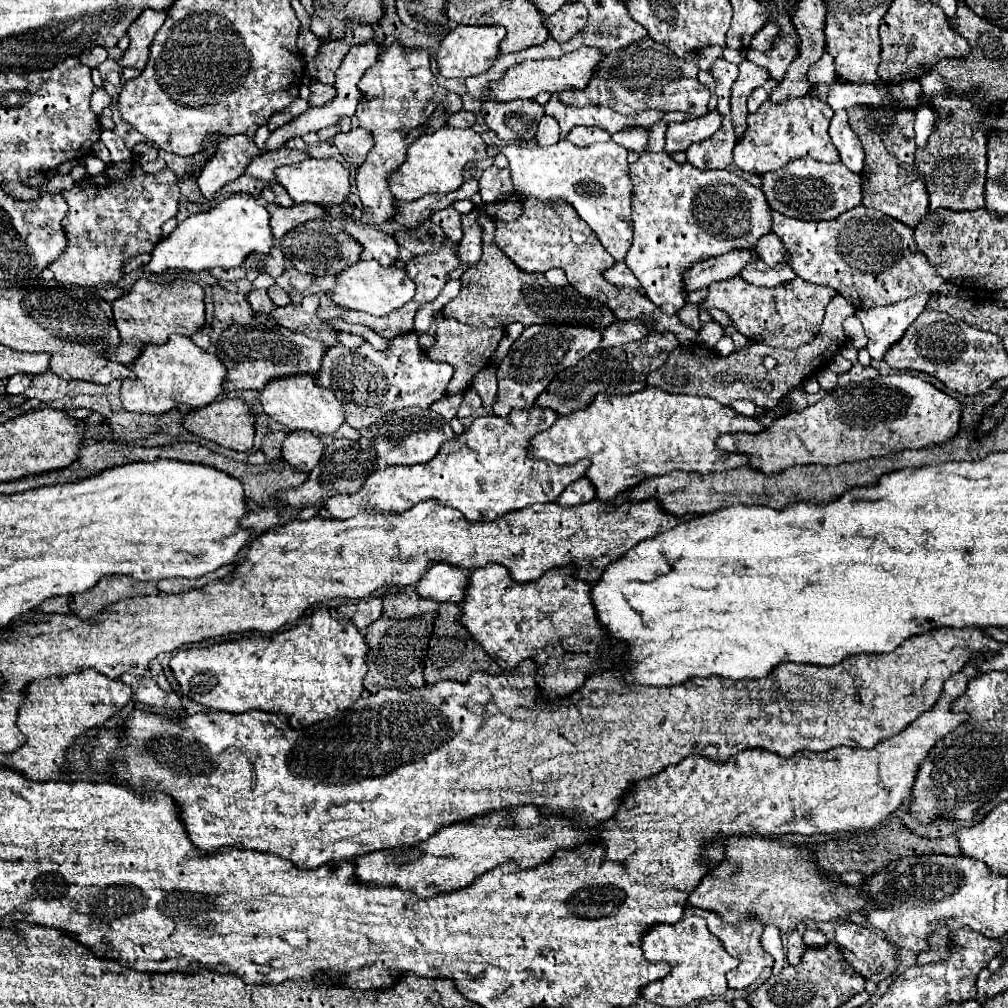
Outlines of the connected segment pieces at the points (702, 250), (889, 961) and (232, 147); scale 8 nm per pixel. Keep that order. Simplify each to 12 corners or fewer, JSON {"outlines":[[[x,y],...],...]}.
{"outlines":[[[630,164],[624,258],[666,314],[682,272],[756,246],[770,206],[728,170]],[[806,920],[876,984],[896,966],[896,948],[850,920]],[[238,134],[218,142],[216,154],[198,174],[212,198],[244,174],[262,150]]]}

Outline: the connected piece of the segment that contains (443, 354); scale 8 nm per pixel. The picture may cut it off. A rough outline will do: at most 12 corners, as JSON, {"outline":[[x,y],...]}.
{"outline":[[434,314],[430,360],[454,368],[446,396],[468,390],[504,330]]}

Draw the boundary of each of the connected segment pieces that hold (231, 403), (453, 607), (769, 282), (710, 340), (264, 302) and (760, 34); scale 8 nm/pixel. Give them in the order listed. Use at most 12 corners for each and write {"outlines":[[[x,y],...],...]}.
{"outlines":[[[238,398],[182,416],[182,426],[248,452],[254,416]],[[440,604],[424,660],[426,684],[504,672]],[[762,258],[750,262],[738,274],[754,286],[780,286],[796,274],[788,264],[770,268]],[[716,320],[706,322],[698,334],[702,346],[712,348],[722,336]],[[252,290],[248,304],[254,312],[272,314],[278,306],[266,290]],[[766,22],[754,36],[752,48],[768,50],[776,24]]]}

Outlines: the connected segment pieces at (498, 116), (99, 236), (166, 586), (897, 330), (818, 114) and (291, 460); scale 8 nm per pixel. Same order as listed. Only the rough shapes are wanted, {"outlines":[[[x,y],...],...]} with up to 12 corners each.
{"outlines":[[[482,102],[484,124],[502,140],[534,138],[544,106]],[[110,162],[62,192],[58,282],[100,286],[178,214],[176,174]],[[224,566],[202,578],[174,578],[158,582],[164,594],[178,594],[226,576],[232,566]],[[932,292],[858,310],[872,358],[882,360],[928,308]],[[818,98],[748,114],[734,164],[750,174],[798,158],[838,162]],[[294,430],[282,458],[300,472],[312,472],[324,452],[322,440]]]}

